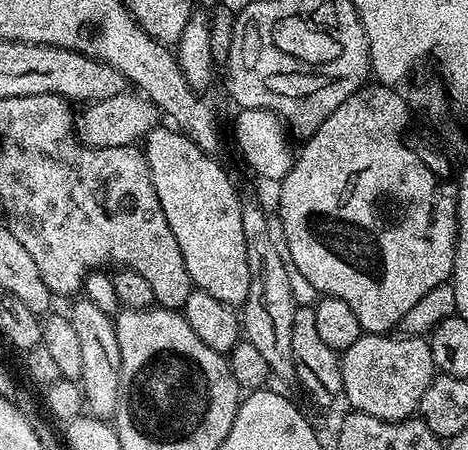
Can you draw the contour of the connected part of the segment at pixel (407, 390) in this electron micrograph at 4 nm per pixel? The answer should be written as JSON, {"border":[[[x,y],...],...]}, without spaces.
{"border":[[[364,333],[348,350],[341,354],[341,380],[343,381],[342,397],[352,411],[377,416],[377,420],[400,422],[412,417],[421,404],[421,396],[425,396],[425,388],[436,376],[435,361],[430,341],[423,336],[392,336],[390,333]]]}

